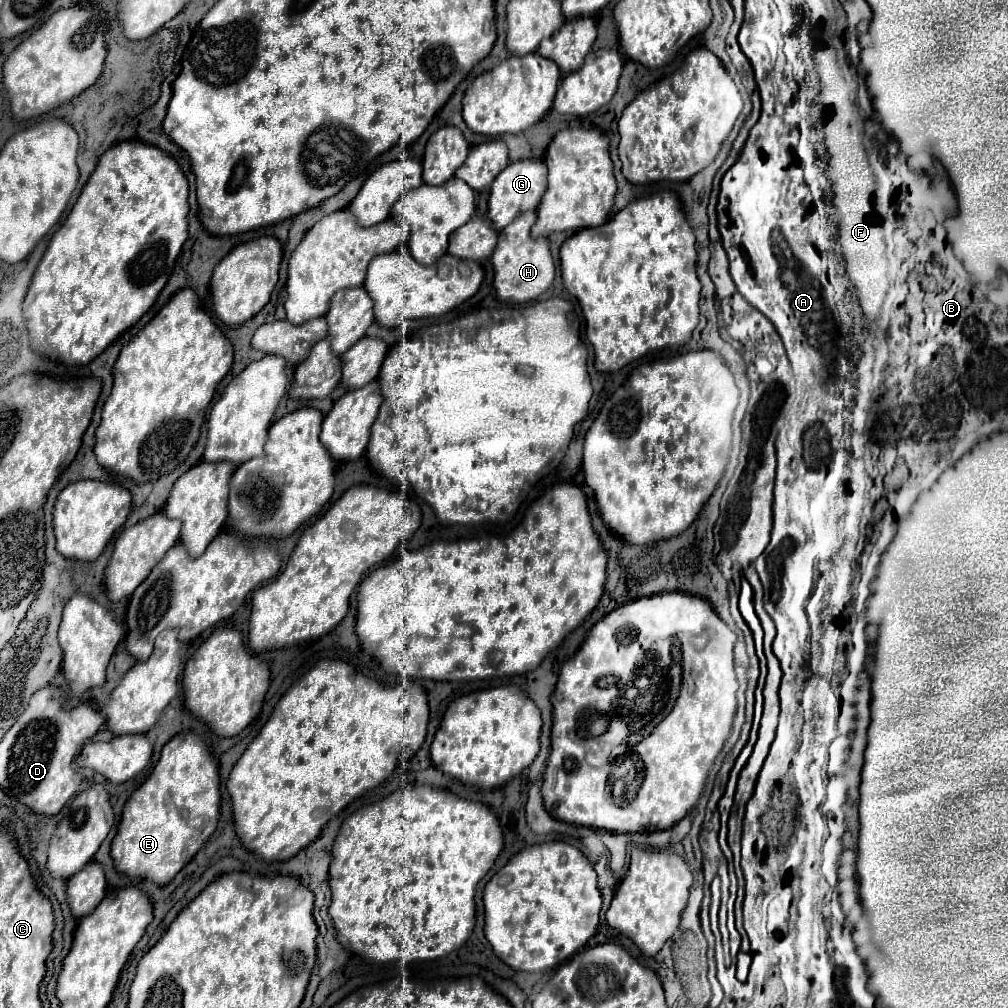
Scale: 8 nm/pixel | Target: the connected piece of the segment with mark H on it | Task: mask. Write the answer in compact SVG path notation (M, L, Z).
M534 212L520 214L510 226L502 228L498 234L498 244L492 254L494 266L494 292L498 300L504 302L530 302L546 292L556 276L556 266L550 256L546 238L530 238L532 222L536 220Z

